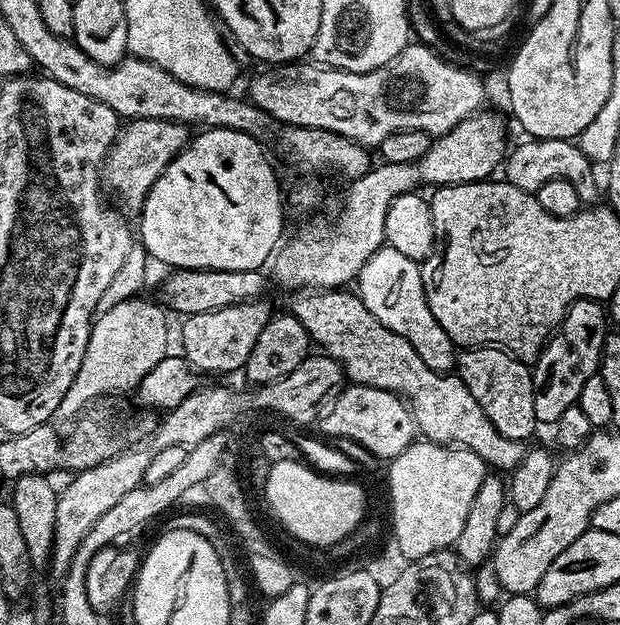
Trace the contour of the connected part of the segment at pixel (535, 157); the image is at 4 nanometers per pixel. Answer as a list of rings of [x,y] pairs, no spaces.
[[[533,137],[524,141],[528,142],[522,143],[521,146],[514,147],[515,145],[513,145],[507,151],[506,161],[502,166],[503,177],[510,184],[514,184],[514,188],[522,188],[528,194],[535,194],[538,188],[542,188],[542,184],[546,184],[546,180],[561,178],[574,186],[581,203],[592,204],[599,199],[596,198],[599,194],[601,197],[601,183],[599,186],[595,176],[592,175],[593,163],[588,161],[575,141],[566,138]]]

